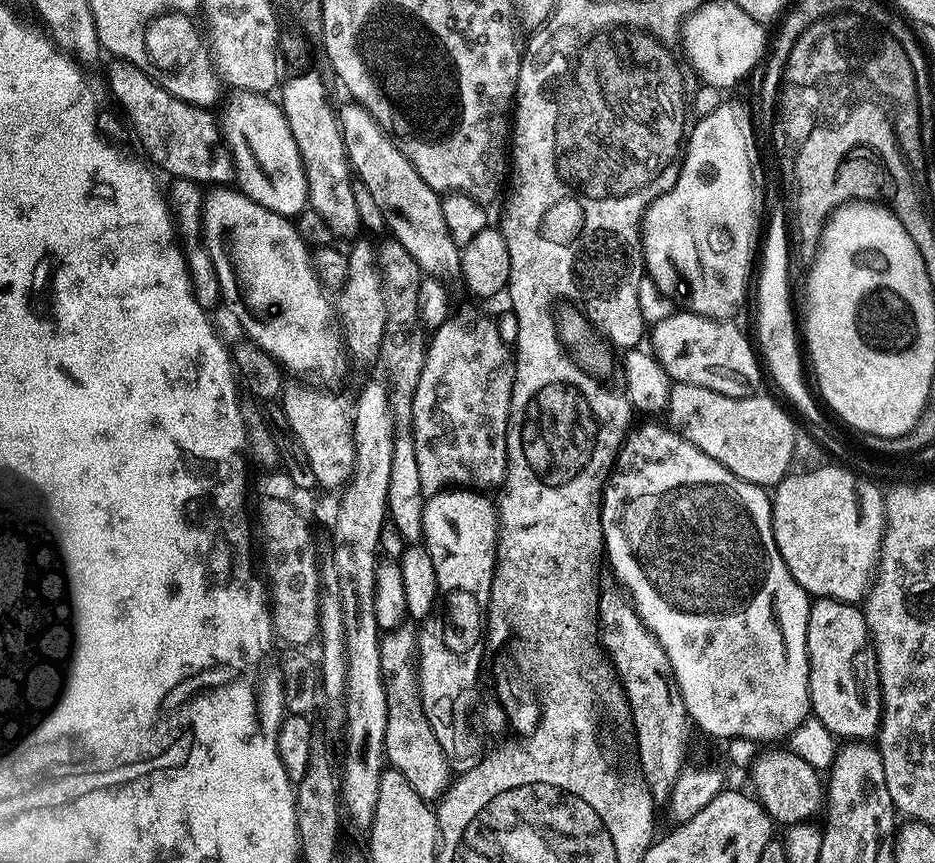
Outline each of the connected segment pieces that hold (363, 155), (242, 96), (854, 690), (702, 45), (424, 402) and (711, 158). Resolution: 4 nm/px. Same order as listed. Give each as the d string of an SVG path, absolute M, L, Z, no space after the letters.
M355 102L347 103L339 105L338 115L348 163L352 165L355 179L359 181L362 188L362 183L364 183L369 198L376 203L377 210L384 215L384 220L388 223L389 230L392 231L389 232L391 239L397 240L406 250L406 254L410 254L410 258L414 258L421 273L441 278L459 277L461 245L456 244L454 238L450 238L450 230L446 230L446 218L442 218L442 206L440 205L441 193L426 186L426 182L422 182L418 170L414 170L412 163L396 149L396 143L392 141L391 136L378 126L378 122L365 108Z
M237 91L222 116L222 136L227 149L232 154L232 162L236 166L236 179L239 191L249 196L258 206L266 206L279 216L299 217L309 207L306 174L302 166L302 158L298 154L298 145L294 142L294 134L290 134L290 122L286 122L284 109L275 99L258 92Z
M812 600L812 609L808 615L808 702L810 712L815 719L826 726L833 736L844 742L868 742L880 731L881 705L864 701L864 687L868 684L868 668L873 667L874 652L870 647L868 623L864 617L863 607L847 604L841 600Z
M701 6L697 12L692 12L685 21L682 29L682 50L688 60L692 63L692 68L701 76L700 80L705 84L721 90L728 90L736 84L756 63L759 65L766 56L766 40L764 44L765 25L759 20L750 18L746 10L735 6L729 8L708 8Z
M464 308L460 313L449 315L442 326L438 326L428 340L428 353L422 366L422 378L418 378L418 390L414 392L414 450L418 453L418 478L422 482L422 493L425 498L453 488L466 488L469 490L499 489L508 473L508 451L506 450L506 430L508 429L508 415L510 414L510 398L514 390L516 377L516 361L509 345L505 344L502 334L498 334L496 320L484 320L484 316L476 308Z
M730 98L725 99L722 104L718 105L716 110L710 112L710 114L706 114L705 116L699 117L695 122L696 125L691 125L690 131L686 136L686 151L680 162L680 173L678 174L678 178L676 179L676 185L674 185L670 190L666 190L659 196L658 198L654 198L654 202L650 202L650 206L648 209L644 211L644 222L642 225L642 235L644 238L644 267L646 269L647 279L653 280L654 283L658 286L660 290L667 296L673 298L679 298L679 296L688 296L688 304L687 307L698 313L699 316L709 316L712 320L727 320L729 318L735 317L737 314L736 311L739 310L740 307L744 304L744 295L749 295L750 292L750 281L754 276L754 256L752 260L752 243L757 243L758 240L758 232L756 236L756 168L752 165L752 136L748 133L748 123L752 120L752 116L747 112L746 109L743 108L742 105L739 104L736 100L730 100Z

